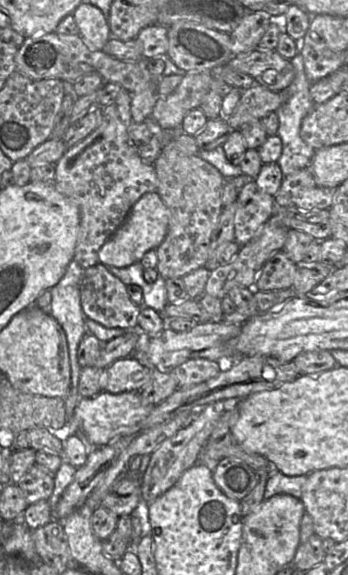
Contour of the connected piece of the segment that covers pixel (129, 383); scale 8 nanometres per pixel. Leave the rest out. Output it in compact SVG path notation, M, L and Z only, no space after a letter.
M134 356L112 362L102 370L99 383L102 391L118 394L138 391L152 377L153 369L143 366Z

